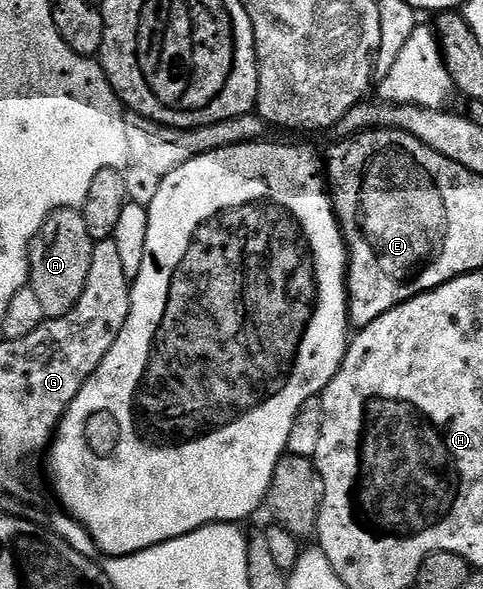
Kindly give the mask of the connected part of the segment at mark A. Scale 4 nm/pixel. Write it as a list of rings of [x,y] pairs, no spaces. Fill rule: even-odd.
[[[78,210],[54,211],[45,221],[45,225],[35,235],[31,248],[27,251],[29,260],[29,288],[36,294],[39,309],[44,320],[60,319],[77,301],[81,301],[81,293],[85,293],[85,281],[89,281],[89,261],[93,261],[93,249],[96,240],[89,237],[89,229],[85,229],[85,221]]]

